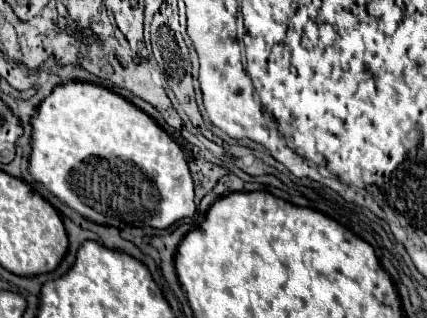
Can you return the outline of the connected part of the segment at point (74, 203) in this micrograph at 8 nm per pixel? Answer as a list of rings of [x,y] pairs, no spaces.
[[[85,81],[61,83],[43,99],[31,127],[29,173],[51,195],[85,219],[117,229],[125,229],[127,225],[165,229],[195,213],[193,181],[183,151],[147,113],[121,95]]]

